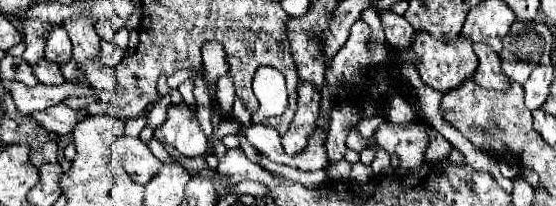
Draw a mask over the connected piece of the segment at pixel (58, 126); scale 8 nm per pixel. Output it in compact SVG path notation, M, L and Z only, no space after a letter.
M63 104L51 106L51 108L43 110L43 112L33 114L33 118L39 124L43 124L49 132L57 132L61 136L73 132L73 128L77 126L77 116L81 116L81 110L77 112L77 110L73 110L69 106L63 106Z

